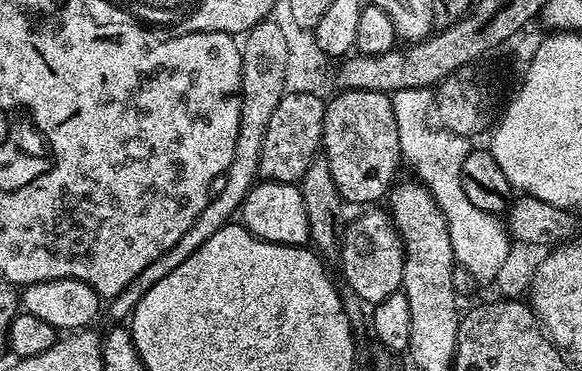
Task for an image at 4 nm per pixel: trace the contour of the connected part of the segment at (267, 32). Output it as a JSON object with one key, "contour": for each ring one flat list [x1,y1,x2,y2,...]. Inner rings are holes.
{"contour":[[267,20,256,24,251,30,247,30,240,42,242,52,242,107,240,108,240,128,236,136,236,152,232,152,232,164,228,164,224,177,217,187,216,193,207,202,204,212,196,216,192,228,164,252,124,292,120,292,109,303,110,314,114,320,122,320,122,317,129,315,138,306,138,301,153,288,157,282,164,280,168,272,180,268,200,244,207,242,220,228,224,228,231,221,230,218,239,213,248,196,248,192,255,186,256,179,259,177,258,165,260,164,260,148,264,144,264,132,268,128,268,120,272,120,272,112,276,112,276,104,280,104,282,95,287,93,286,89,286,69,288,68,288,49,287,41,278,25]]}

